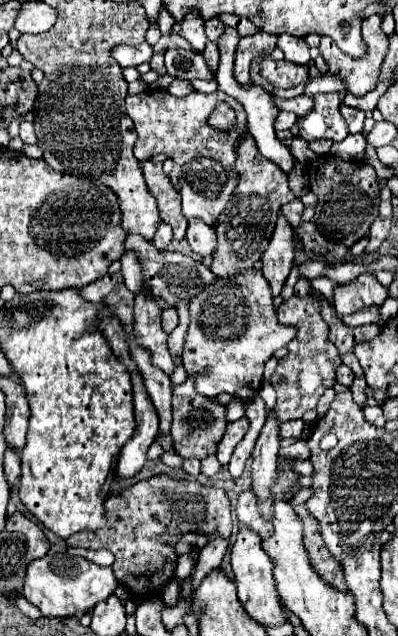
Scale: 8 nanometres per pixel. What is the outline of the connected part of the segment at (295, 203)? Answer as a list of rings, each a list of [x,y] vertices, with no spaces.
[[[294,198],[292,202],[284,204],[284,208],[280,208],[280,210],[282,210],[282,214],[288,218],[288,222],[290,222],[294,228],[300,226],[300,222],[302,222],[302,212],[304,212],[304,204],[302,204],[300,198]]]

